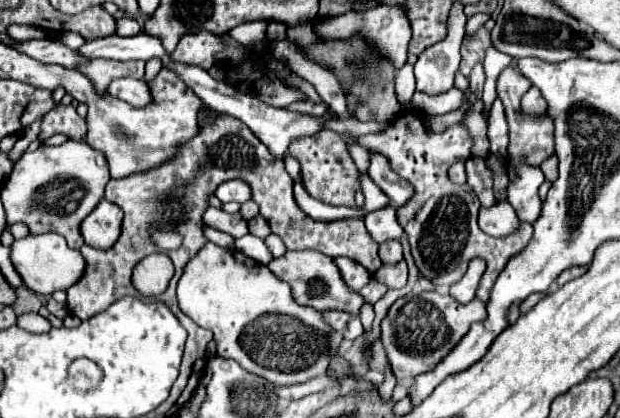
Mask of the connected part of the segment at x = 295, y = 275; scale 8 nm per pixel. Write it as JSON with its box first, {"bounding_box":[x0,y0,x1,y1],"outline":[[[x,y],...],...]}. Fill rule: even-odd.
{"bounding_box":[267,250,363,316],"outline":[[[303,250],[303,252],[287,252],[281,258],[273,258],[267,264],[269,270],[283,282],[291,286],[293,300],[301,306],[311,306],[319,312],[325,310],[343,310],[353,316],[359,314],[363,306],[363,298],[359,294],[353,294],[353,290],[345,290],[345,284],[341,282],[341,274],[333,262],[333,258],[325,254],[317,254],[315,250]]]}

